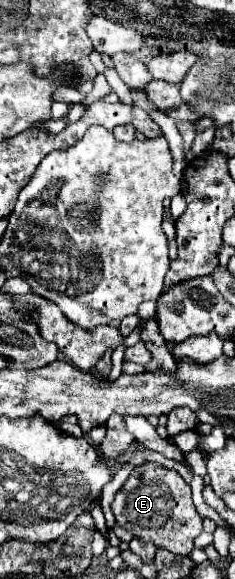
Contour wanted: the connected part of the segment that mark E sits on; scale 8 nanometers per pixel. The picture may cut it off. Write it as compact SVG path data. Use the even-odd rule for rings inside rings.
M158 463L138 465L112 501L112 513L120 527L134 529L146 541L166 547L176 555L188 555L194 549L194 539L202 533L202 517L194 509L190 485L174 471Z

